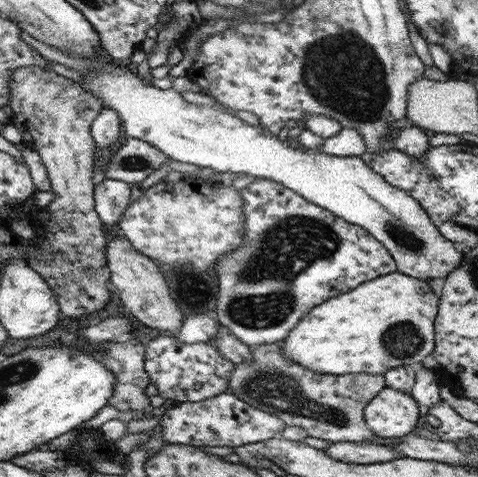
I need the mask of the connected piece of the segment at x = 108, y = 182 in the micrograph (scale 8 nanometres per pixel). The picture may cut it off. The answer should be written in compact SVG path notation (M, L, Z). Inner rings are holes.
M104 179L96 185L95 199L100 219L105 225L118 223L130 202L132 184L122 180Z

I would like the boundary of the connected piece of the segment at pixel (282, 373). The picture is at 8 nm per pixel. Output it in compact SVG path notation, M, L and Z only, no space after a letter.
M281 341L252 347L252 360L235 364L228 392L246 404L276 416L286 426L303 428L314 438L333 443L372 443L376 434L368 426L365 409L373 397L387 387L384 374L320 374L286 360L281 348Z

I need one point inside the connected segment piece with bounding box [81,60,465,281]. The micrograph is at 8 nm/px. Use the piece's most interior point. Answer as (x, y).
(348, 187)

